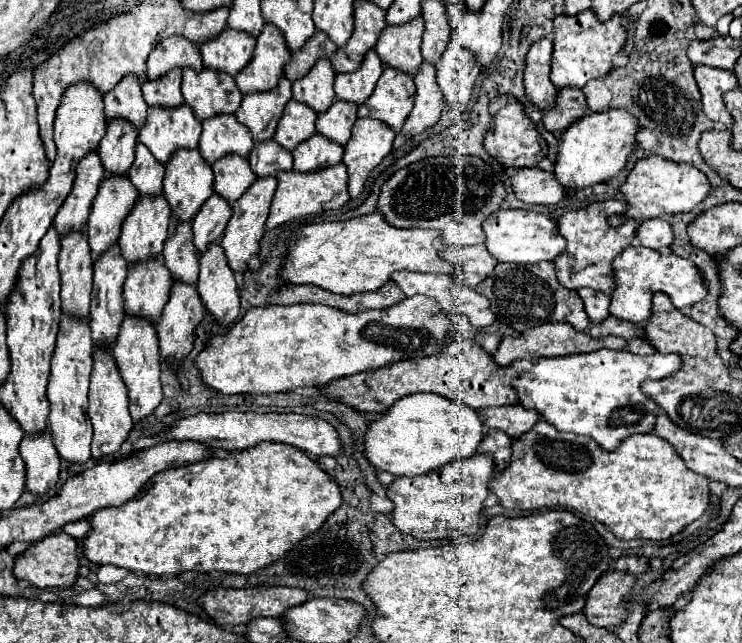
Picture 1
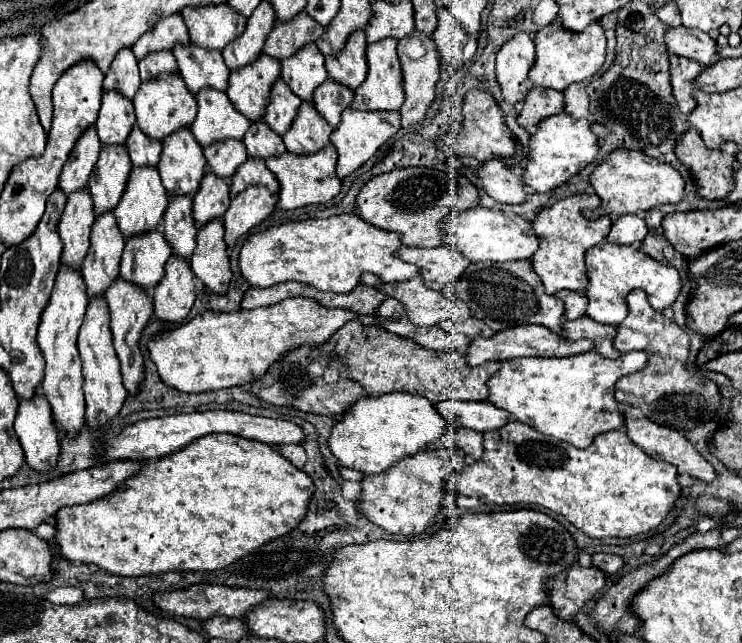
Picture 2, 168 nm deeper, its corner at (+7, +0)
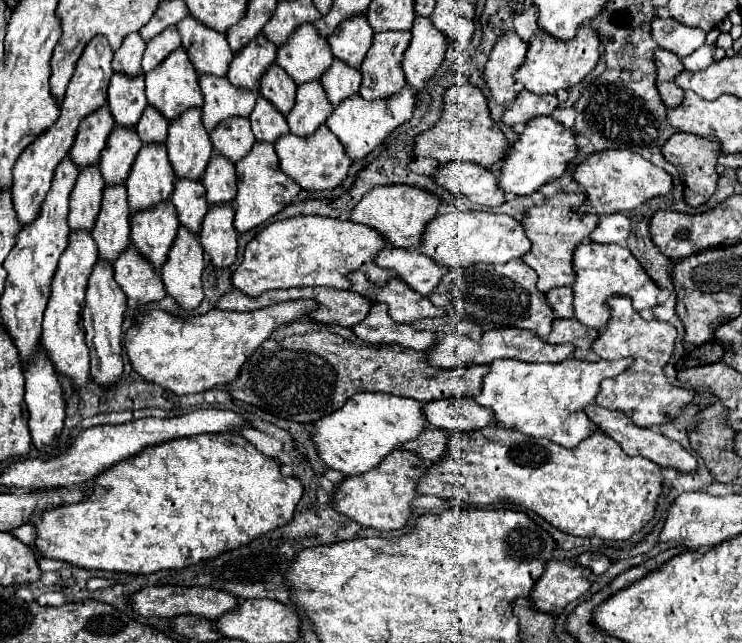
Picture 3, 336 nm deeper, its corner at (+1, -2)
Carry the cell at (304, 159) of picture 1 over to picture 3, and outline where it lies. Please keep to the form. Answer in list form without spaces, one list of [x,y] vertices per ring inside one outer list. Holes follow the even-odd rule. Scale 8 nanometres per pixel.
[[[305,82],[305,86],[297,88],[295,106],[287,116],[289,130],[297,136],[309,136],[327,122],[331,112],[333,104],[329,102],[321,82]]]

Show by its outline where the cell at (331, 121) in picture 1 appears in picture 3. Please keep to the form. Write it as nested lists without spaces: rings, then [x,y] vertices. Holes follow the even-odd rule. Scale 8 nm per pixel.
[[[333,58],[333,66],[325,72],[325,78],[321,78],[321,84],[331,100],[333,106],[337,106],[341,100],[355,94],[361,86],[361,72],[345,66],[345,62]]]

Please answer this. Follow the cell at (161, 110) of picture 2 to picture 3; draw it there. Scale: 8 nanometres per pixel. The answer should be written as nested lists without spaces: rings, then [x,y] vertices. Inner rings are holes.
[[[177,48],[175,54],[165,58],[157,70],[151,70],[145,76],[145,94],[151,106],[155,106],[167,120],[177,118],[181,112],[189,108],[201,108],[203,106],[203,94],[199,88],[199,74],[193,70],[193,64],[189,62],[189,56],[185,54],[185,48]]]

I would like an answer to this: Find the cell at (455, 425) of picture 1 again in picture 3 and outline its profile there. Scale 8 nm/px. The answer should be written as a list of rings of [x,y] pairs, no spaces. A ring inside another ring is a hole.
[[[357,392],[345,406],[313,424],[311,440],[323,464],[345,476],[355,476],[375,468],[393,448],[421,434],[429,424],[423,416],[423,404],[381,392]]]

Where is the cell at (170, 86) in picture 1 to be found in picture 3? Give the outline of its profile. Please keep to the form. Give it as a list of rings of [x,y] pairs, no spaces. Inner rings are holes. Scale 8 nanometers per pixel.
[[[171,26],[171,30],[163,30],[163,34],[159,34],[147,44],[147,50],[143,56],[143,70],[151,72],[179,46],[181,46],[181,36],[177,34],[177,28]]]

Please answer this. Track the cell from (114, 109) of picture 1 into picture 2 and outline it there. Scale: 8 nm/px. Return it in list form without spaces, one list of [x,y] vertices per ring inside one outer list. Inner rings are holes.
[[[125,48],[115,56],[115,60],[103,80],[103,88],[105,88],[105,92],[119,92],[127,100],[133,100],[139,86],[141,86],[141,80],[139,80],[137,58],[133,56],[133,52],[129,48]]]

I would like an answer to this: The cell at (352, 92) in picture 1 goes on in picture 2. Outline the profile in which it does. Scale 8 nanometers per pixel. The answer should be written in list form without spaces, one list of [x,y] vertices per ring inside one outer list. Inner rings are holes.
[[[359,30],[351,34],[351,38],[347,40],[343,54],[325,58],[325,66],[333,82],[355,90],[367,78],[369,66],[365,60],[367,60],[367,42],[365,42],[365,32]]]

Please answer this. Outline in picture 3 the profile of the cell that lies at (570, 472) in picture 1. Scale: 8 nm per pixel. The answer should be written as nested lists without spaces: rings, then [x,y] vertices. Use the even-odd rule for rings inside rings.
[[[489,424],[487,428],[473,432],[449,432],[447,454],[433,464],[421,482],[419,494],[433,494],[439,498],[455,498],[473,506],[497,506],[509,504],[539,514],[545,522],[571,536],[601,538],[601,540],[627,540],[639,532],[655,512],[657,498],[661,494],[661,466],[641,456],[629,456],[603,432],[595,432],[581,446],[561,448],[545,438],[531,438],[521,432],[505,430]]]

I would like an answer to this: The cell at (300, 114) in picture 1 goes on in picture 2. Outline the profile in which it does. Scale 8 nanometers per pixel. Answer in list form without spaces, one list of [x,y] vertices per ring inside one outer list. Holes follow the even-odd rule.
[[[277,80],[271,90],[271,102],[267,106],[265,122],[271,126],[271,130],[275,130],[275,134],[283,136],[283,132],[287,132],[287,128],[295,120],[299,106],[301,106],[299,96],[295,96],[283,80]]]

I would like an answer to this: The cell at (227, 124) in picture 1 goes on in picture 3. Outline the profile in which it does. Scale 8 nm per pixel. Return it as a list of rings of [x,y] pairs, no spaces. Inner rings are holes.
[[[201,74],[199,86],[205,96],[201,110],[207,130],[213,130],[221,120],[231,116],[249,116],[259,98],[253,90],[237,90],[237,86],[227,82],[227,78],[213,78],[213,74]]]

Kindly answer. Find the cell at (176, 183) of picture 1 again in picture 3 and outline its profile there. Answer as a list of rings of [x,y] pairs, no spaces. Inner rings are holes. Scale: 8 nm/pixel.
[[[201,108],[187,110],[181,118],[175,118],[165,144],[175,174],[179,178],[199,180],[213,154],[209,132],[201,122]]]

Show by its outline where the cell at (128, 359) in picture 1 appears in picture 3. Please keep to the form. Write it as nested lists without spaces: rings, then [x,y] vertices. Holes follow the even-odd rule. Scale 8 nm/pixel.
[[[129,244],[129,250],[113,262],[115,268],[115,280],[127,294],[127,306],[137,308],[139,304],[149,304],[153,300],[161,300],[167,292],[161,282],[161,276],[133,246]]]

